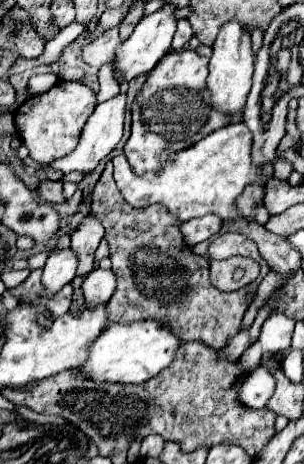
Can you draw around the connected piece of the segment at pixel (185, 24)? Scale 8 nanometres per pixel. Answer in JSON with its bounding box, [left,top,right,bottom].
[173,19,193,51]

